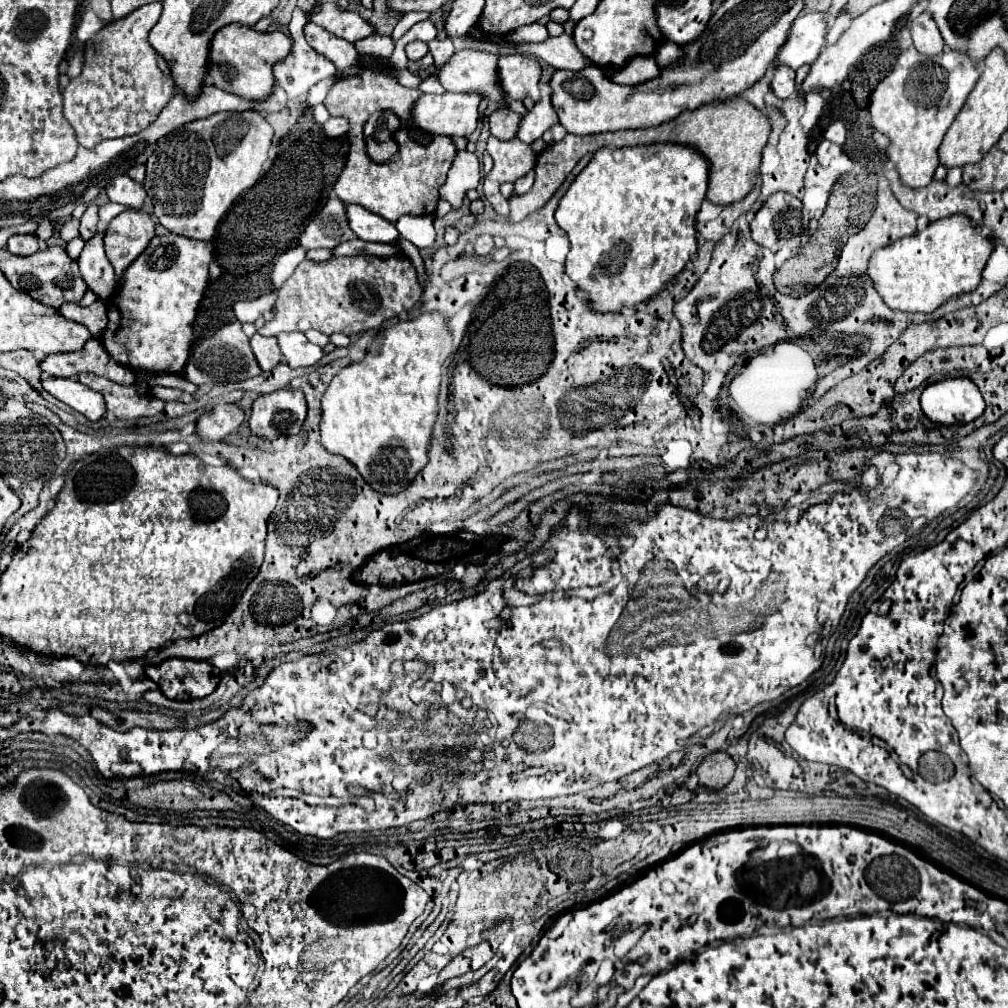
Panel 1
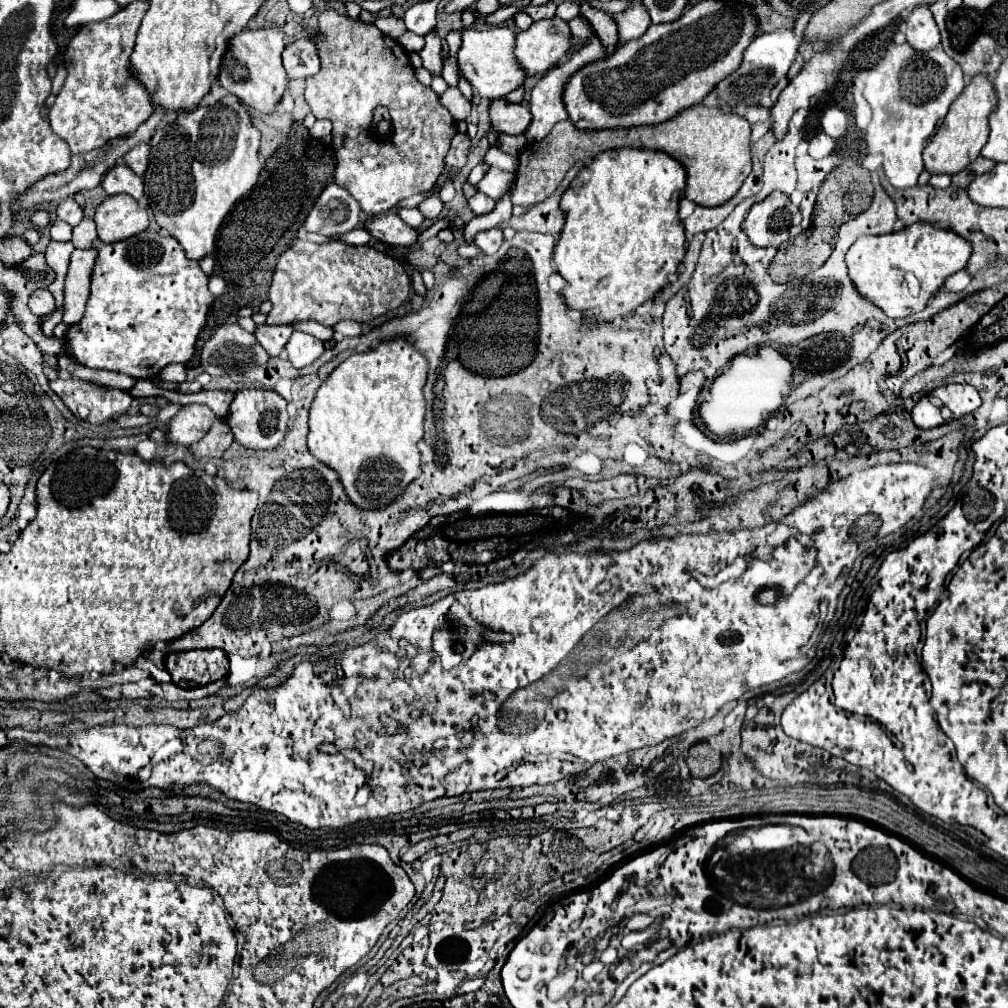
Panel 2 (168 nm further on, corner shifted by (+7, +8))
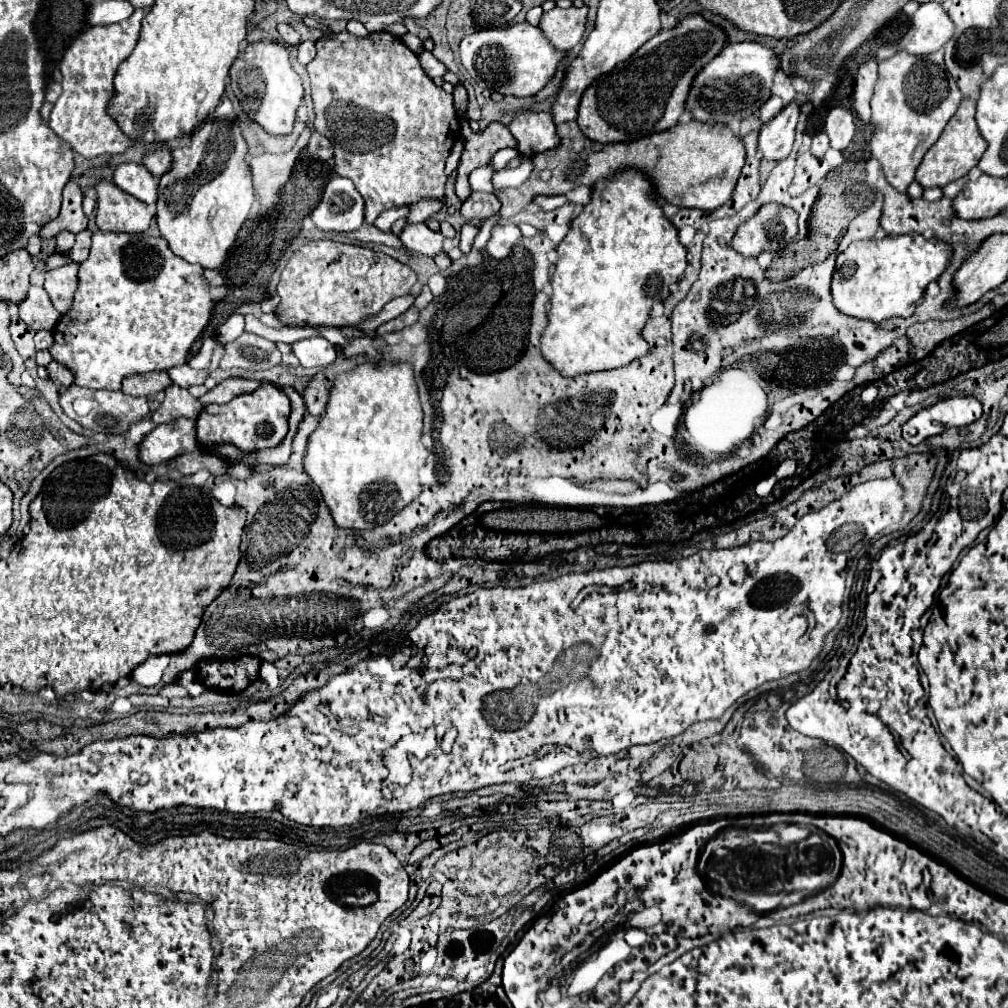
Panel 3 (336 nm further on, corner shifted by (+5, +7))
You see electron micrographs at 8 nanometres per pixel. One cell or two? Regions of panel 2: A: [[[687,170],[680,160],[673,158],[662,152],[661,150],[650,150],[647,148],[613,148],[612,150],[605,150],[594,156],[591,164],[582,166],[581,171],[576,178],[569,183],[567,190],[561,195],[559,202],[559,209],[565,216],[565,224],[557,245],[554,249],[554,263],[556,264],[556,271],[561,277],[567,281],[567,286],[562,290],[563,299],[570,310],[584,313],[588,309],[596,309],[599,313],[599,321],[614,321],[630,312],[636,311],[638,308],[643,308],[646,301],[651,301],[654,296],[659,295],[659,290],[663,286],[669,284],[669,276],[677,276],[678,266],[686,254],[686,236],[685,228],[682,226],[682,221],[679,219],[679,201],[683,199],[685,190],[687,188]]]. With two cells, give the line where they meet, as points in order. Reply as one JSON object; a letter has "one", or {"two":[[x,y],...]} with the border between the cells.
{"A":"one"}

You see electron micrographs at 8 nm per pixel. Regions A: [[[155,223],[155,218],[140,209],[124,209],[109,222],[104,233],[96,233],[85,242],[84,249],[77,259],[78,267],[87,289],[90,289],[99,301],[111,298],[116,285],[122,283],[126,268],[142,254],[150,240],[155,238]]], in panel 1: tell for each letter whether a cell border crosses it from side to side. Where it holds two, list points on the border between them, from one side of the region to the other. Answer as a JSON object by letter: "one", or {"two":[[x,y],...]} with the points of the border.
{"A":{"two":[[103,233],[104,253],[113,268],[114,282],[116,284]]}}

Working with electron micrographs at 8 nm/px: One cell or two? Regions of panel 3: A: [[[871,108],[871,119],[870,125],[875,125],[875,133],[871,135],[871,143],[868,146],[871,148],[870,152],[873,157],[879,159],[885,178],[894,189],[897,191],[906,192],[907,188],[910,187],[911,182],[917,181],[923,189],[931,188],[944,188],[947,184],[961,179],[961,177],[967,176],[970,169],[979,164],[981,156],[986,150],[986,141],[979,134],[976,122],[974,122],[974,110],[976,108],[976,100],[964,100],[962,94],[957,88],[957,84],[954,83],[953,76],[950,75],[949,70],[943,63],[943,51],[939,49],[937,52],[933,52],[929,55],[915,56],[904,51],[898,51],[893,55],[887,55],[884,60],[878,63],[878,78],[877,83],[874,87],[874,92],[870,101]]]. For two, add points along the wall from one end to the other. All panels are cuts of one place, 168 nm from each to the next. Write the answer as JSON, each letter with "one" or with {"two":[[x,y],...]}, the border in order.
{"A":{"two":[[963,99],[944,125],[935,142],[924,153],[915,169],[914,179]]}}

